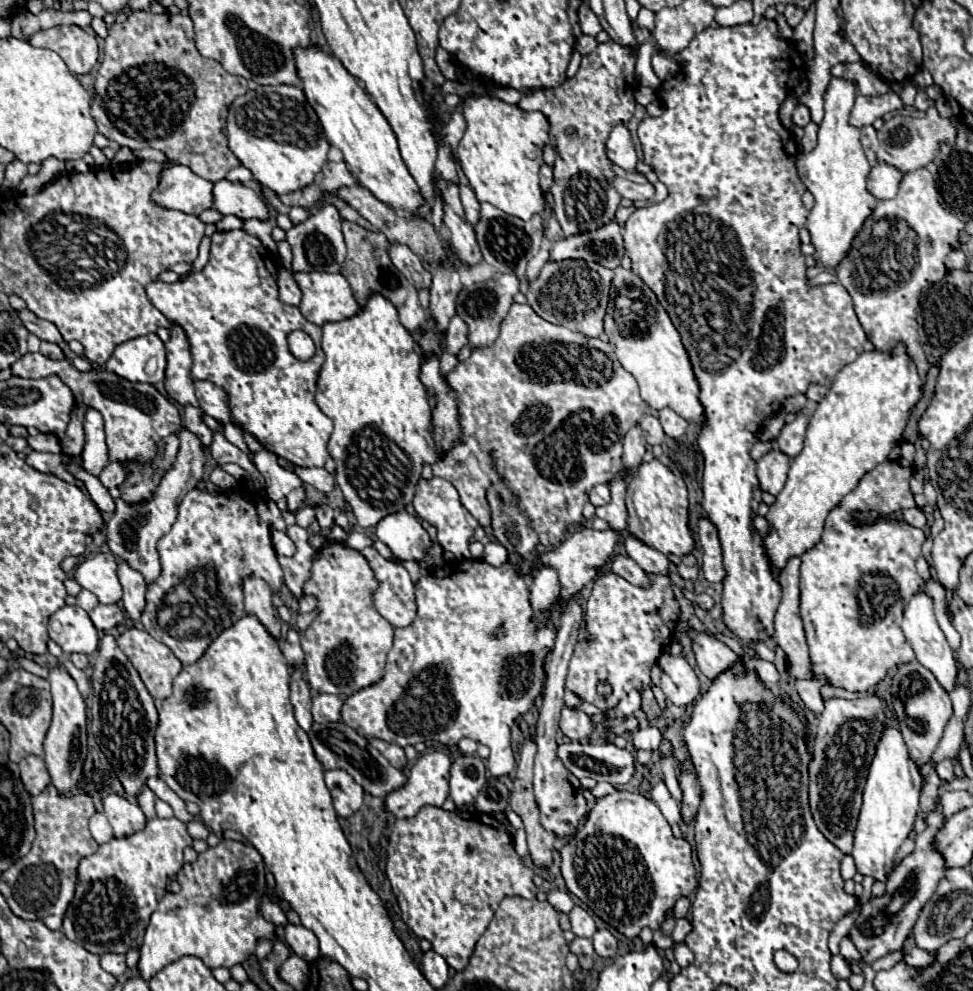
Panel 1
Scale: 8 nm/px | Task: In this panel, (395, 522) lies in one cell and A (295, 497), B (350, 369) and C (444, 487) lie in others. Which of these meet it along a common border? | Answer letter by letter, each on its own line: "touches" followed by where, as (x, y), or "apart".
A: apart
B: touches (389, 514)
C: touches (417, 516)

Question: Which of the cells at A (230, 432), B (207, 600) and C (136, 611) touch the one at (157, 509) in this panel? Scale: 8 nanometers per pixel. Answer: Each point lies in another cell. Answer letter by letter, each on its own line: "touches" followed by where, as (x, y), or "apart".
A: apart
B: touches (166, 534)
C: touches (135, 570)

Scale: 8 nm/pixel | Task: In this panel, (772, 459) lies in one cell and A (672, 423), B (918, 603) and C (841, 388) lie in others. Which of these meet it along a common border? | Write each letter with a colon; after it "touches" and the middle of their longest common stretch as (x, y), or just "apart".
A: apart
B: apart
C: touches (786, 477)

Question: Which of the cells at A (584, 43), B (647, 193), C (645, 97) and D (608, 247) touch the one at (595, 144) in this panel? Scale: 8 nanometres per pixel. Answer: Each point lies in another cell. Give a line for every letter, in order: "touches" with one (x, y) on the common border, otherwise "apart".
A: touches (592, 51)
B: touches (614, 187)
C: touches (634, 95)
D: touches (590, 230)

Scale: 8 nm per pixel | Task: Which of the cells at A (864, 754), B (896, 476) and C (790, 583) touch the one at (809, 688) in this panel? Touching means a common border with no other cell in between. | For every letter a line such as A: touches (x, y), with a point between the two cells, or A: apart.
A: touches (822, 711)
B: touches (824, 677)
C: touches (803, 679)

